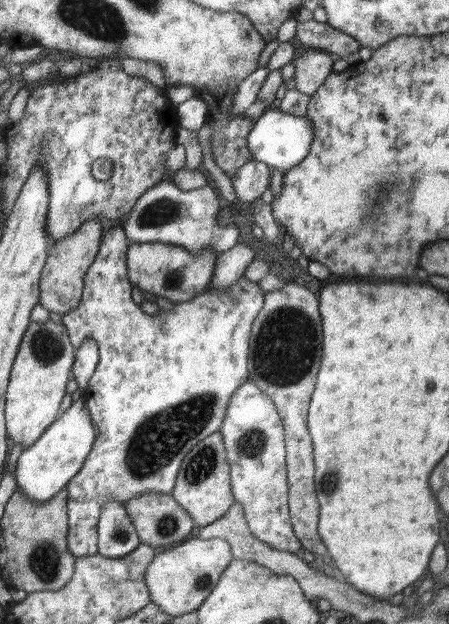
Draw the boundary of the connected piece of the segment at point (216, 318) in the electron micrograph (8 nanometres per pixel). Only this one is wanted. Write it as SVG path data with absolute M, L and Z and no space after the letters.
M112 227L106 230L106 235L104 235L104 239L102 239L100 250L92 261L92 264L88 267L87 273L83 278L83 294L80 303L76 308L63 315L62 319L62 324L68 331L70 343L72 343L76 349L82 345L84 339L94 339L99 348L99 361L84 394L93 425L97 430L97 437L79 473L73 476L65 486L67 488L68 515L67 547L75 558L79 556L92 556L98 552L97 524L103 504L106 504L109 500L120 500L125 504L126 501L131 498L146 494L147 492L171 494L177 479L180 462L184 460L184 456L188 454L188 450L190 450L192 446L196 446L201 440L204 440L206 436L212 435L212 432L218 432L218 430L220 430L220 424L222 424L222 418L224 418L226 414L232 393L236 392L236 388L241 384L249 380L247 354L249 351L251 326L263 307L264 296L266 294L266 292L260 289L260 285L258 285L257 282L252 282L243 275L232 287L228 287L228 289L222 289L222 291L220 291L220 289L207 289L193 300L173 303L174 307L170 309L169 312L160 309L158 315L148 315L140 309L140 305L138 306L132 300L132 283L127 275L129 244L130 241L124 234L122 228Z

